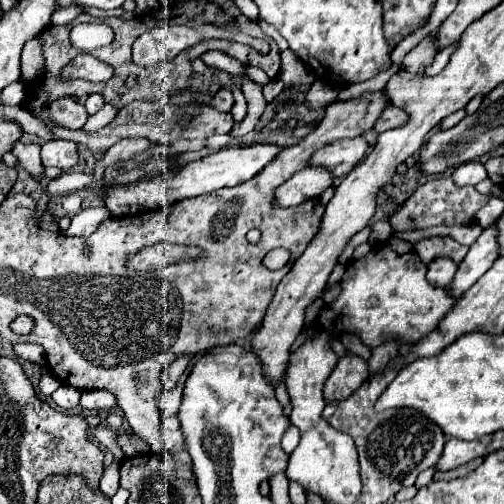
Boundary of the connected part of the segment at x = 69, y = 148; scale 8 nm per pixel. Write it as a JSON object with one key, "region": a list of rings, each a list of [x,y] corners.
{"region":[[[63,140],[45,142],[41,148],[41,160],[43,160],[43,166],[55,166],[59,170],[71,170],[79,160],[77,144],[75,142],[63,142]]]}

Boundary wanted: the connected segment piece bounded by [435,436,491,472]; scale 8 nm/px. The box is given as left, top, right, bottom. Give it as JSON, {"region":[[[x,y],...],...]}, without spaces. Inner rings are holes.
{"region":[[[483,436],[483,438],[471,440],[471,442],[451,438],[451,440],[445,444],[445,450],[443,450],[439,462],[435,464],[435,470],[437,470],[437,472],[453,470],[453,468],[457,468],[457,466],[461,466],[461,464],[467,464],[469,460],[473,460],[473,458],[477,458],[477,456],[485,456],[489,442],[491,442],[491,436]]]}

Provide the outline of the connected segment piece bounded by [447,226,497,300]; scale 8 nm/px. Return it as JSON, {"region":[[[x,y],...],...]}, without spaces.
{"region":[[[485,228],[483,234],[477,238],[477,242],[469,248],[463,262],[457,266],[455,278],[447,288],[447,294],[451,298],[463,296],[495,262],[497,258],[497,228]]]}

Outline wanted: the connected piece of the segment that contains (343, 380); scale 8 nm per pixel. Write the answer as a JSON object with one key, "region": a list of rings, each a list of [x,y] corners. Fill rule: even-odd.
{"region":[[[347,354],[339,360],[331,376],[323,386],[323,398],[327,404],[349,398],[369,378],[367,362],[355,354]]]}

